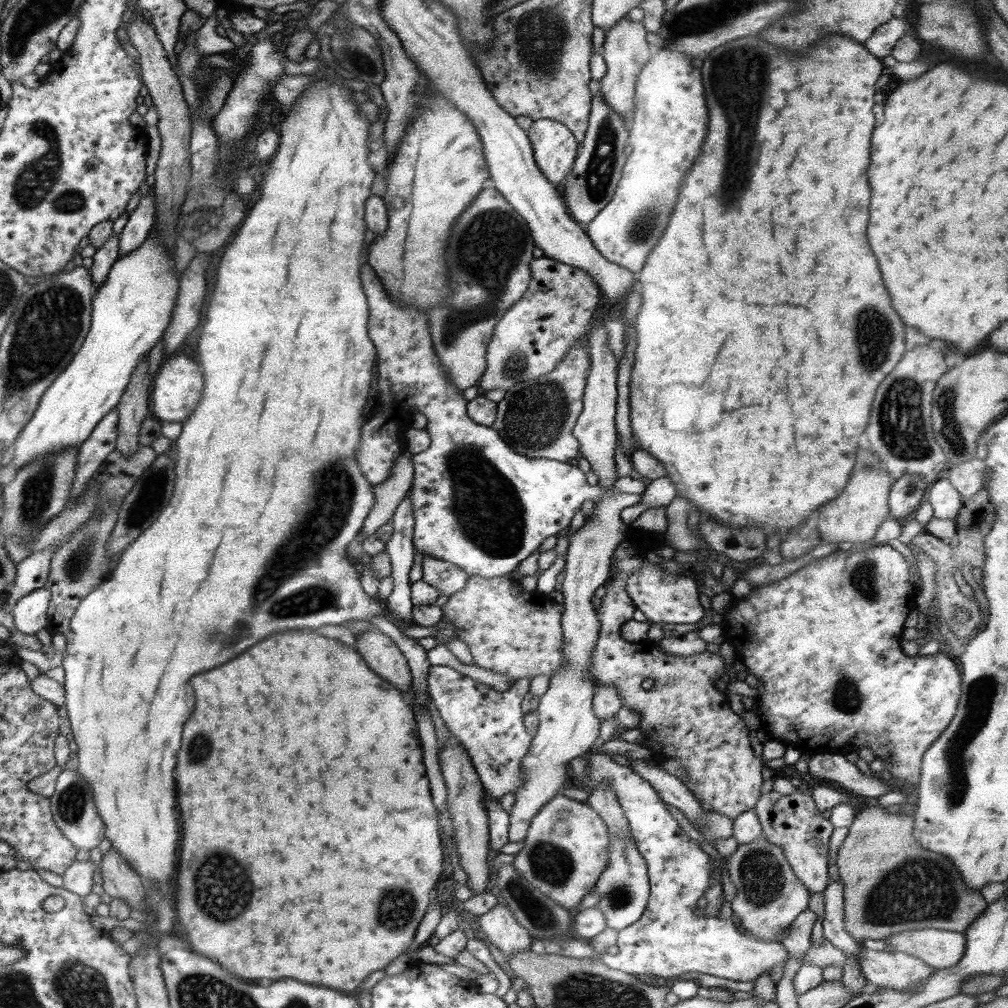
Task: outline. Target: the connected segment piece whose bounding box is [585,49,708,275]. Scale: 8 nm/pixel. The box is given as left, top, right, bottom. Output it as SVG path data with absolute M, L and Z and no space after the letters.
M668 49L661 52L650 58L637 76L634 116L629 123L627 140L627 144L632 146L632 152L627 156L614 196L585 230L602 256L618 266L627 268L635 275L642 270L647 254L650 254L658 244L668 226L672 208L678 200L680 182L684 180L686 172L692 168L698 150L702 148L708 124L708 108L706 108L701 70L695 68L685 54Z

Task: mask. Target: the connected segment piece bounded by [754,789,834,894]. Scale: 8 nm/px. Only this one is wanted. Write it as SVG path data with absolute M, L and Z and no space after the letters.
M798 789L794 794L781 795L774 790L761 794L754 808L758 816L764 838L768 843L780 847L800 883L811 894L823 892L830 882L829 842L834 828L830 820L823 818L814 799Z

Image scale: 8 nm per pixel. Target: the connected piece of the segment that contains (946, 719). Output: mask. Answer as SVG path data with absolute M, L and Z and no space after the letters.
M887 544L870 546L869 548L862 547L858 552L850 552L846 547L842 547L825 557L811 560L808 565L795 571L788 578L782 578L772 582L772 584L754 586L750 593L743 598L733 597L728 611L723 614L724 622L722 626L725 632L725 640L732 643L733 649L739 656L739 666L750 670L752 675L762 680L760 682L761 690L758 692L760 698L757 698L760 703L758 716L764 730L770 732L768 736L772 736L772 739L777 739L778 741L786 740L788 744L796 744L796 747L804 746L806 740L814 738L816 740L814 748L816 748L816 746L822 746L818 742L824 740L824 738L828 738L826 742L830 742L832 724L834 724L834 740L838 742L842 738L843 755L868 747L875 754L875 758L883 760L885 773L892 774L897 785L904 781L912 782L912 784L919 782L924 753L946 730L946 727L952 722L954 715L957 713L957 706L962 692L962 675L958 670L958 666L956 666L956 662L953 662L953 658L950 660L944 654L928 656L920 654L908 656L904 654L900 646L902 632L905 630L904 621L915 608L915 596L917 595L916 587L910 581L909 569L910 566L904 556Z

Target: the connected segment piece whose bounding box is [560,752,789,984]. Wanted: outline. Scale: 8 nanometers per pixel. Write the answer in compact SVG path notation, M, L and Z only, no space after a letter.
M591 752L584 753L587 760L587 780L589 788L594 788L597 784L609 782L609 786L615 792L622 812L628 820L630 834L636 842L636 847L640 851L642 858L645 858L650 896L646 910L642 916L626 928L618 931L616 946L620 949L618 954L596 953L591 944L582 943L575 938L560 941L561 956L568 958L599 958L608 967L626 971L628 974L648 974L648 976L659 976L665 978L670 984L674 980L680 979L680 974L686 972L702 972L710 976L728 978L728 980L738 980L740 982L755 982L755 980L766 972L770 972L776 966L785 966L788 952L784 950L782 944L778 942L764 942L748 938L742 928L737 925L735 919L722 921L718 917L699 917L694 913L694 909L701 905L703 894L708 888L713 886L712 871L722 874L726 864L721 868L721 862L712 859L696 841L691 840L680 828L678 822L667 810L666 804L654 790L654 787L641 777L640 773L634 772L632 768L615 763L608 755Z

